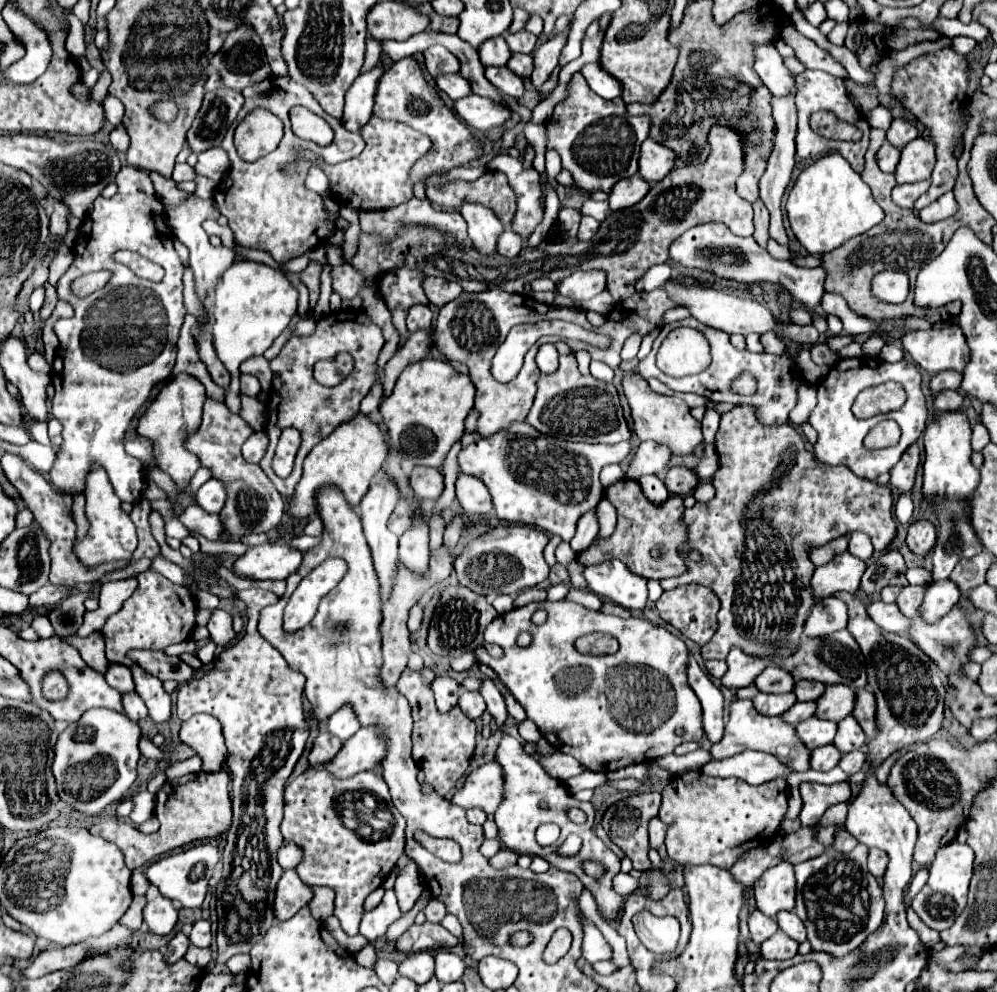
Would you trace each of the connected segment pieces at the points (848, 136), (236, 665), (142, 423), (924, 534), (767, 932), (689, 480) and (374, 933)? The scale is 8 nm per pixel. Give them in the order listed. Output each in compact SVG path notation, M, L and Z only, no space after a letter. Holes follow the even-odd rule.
M828 110L812 114L810 126L812 126L812 130L816 134L820 134L824 138L830 138L830 140L852 140L852 142L856 142L856 140L862 138L862 132L856 126L852 126L852 124L836 118Z
M254 588L236 594L246 604L248 612L244 636L238 644L220 652L218 664L210 674L184 682L178 688L176 700L180 720L188 720L200 712L214 714L222 722L228 746L226 768L232 774L232 824L230 832L226 832L222 880L216 888L218 962L226 962L234 954L250 952L276 922L274 890L282 876L276 856L282 844L282 794L308 740L303 709L306 678L300 672L292 671L284 656L256 630L260 610L278 602L278 596ZM254 888L264 890L264 898L260 898L258 904L254 904Z
M178 374L174 376L168 384L162 386L160 394L156 396L156 400L148 406L146 414L138 420L138 428L136 432L140 436L146 436L150 440L154 440L154 458L156 458L156 466L160 470L164 470L166 474L172 476L172 480L178 484L178 488L182 492L188 490L192 476L196 474L196 470L200 468L198 456L188 452L184 448L184 440L188 438L188 434L192 434L192 430L196 430L202 422L202 406L204 406L206 394L204 394L204 386L190 374Z
M918 520L918 522L912 522L910 530L908 530L908 548L914 552L914 554L920 554L920 556L926 556L934 542L936 542L936 528L932 522L928 520Z
M756 910L756 912L750 914L748 926L750 926L750 938L756 944L762 944L764 940L768 940L778 930L776 920L770 918L770 916L766 916L766 914L762 914L760 910Z
M674 466L668 470L664 482L666 482L666 488L670 494L684 498L686 494L690 494L698 486L700 480L694 470L688 470L686 466Z
M386 890L382 902L368 910L364 916L362 916L362 922L360 922L360 934L368 940L376 940L380 936L386 934L388 926L401 918L402 912L399 908L396 894L394 890Z

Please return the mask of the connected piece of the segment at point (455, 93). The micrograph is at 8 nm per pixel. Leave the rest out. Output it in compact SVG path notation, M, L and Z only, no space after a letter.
M442 74L436 78L436 84L440 90L444 90L452 100L464 98L468 94L472 94L470 90L470 82L466 78L462 78L460 74Z

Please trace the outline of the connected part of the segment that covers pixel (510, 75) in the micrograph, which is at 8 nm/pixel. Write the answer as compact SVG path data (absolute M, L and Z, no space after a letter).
M492 66L492 68L486 68L486 78L502 92L502 94L508 94L508 96L514 96L514 98L520 98L524 94L524 82L522 78L518 78L512 70L508 70L506 66Z

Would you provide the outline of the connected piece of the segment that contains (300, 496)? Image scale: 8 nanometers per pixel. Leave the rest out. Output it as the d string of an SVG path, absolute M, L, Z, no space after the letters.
M358 414L350 422L340 424L330 436L320 440L306 456L302 480L298 482L294 494L288 498L288 516L306 520L308 516L318 514L316 494L324 486L340 488L350 508L358 506L366 490L370 488L374 474L382 468L386 452L388 452L388 436L366 414Z

